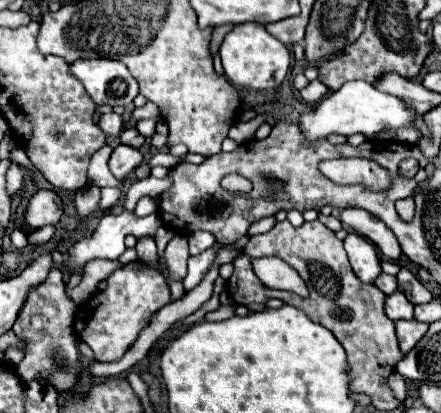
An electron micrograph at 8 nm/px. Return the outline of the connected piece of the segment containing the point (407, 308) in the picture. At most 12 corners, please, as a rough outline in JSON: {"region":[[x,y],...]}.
{"region":[[401,292],[385,300],[391,320],[411,320],[413,304]]}

